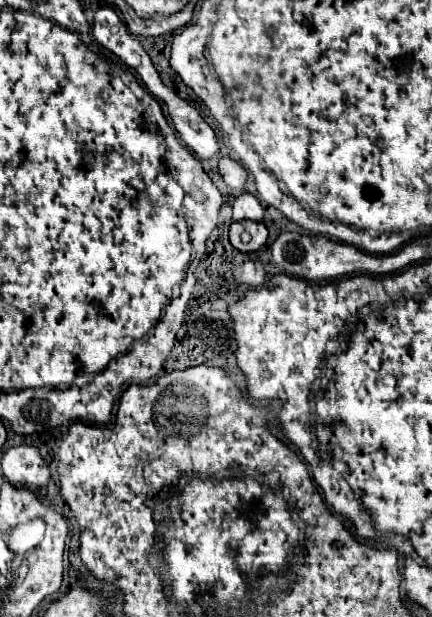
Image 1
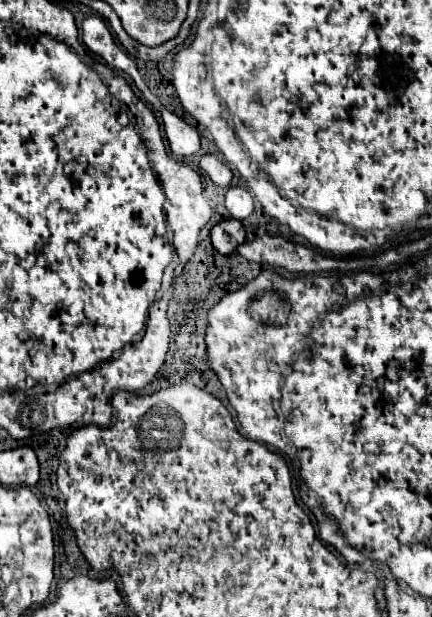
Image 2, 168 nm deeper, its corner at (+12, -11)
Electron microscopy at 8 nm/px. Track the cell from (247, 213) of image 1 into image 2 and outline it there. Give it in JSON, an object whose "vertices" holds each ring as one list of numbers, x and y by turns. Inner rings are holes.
{"vertices":[[232,185,226,193,226,209,230,213,230,217,234,219,246,219,252,209,254,209,254,203,252,203,252,195,246,187,240,187,240,185]]}

